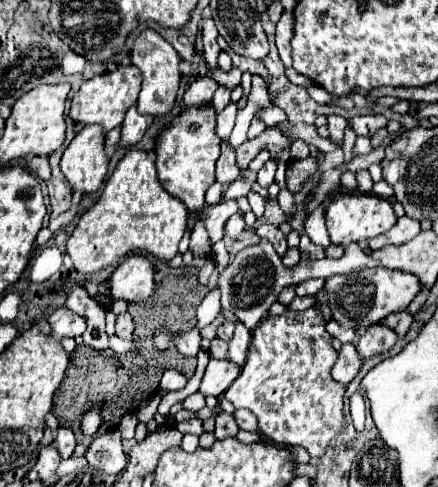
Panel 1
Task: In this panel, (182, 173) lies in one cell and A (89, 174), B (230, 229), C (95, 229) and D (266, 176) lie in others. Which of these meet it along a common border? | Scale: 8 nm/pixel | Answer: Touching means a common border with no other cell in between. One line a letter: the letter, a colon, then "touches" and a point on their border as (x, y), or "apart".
A: apart
B: apart
C: touches (163, 186)
D: apart

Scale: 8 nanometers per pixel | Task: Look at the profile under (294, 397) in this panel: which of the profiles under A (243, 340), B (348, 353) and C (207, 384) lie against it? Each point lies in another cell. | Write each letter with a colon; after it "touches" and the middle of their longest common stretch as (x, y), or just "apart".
A: touches (247, 350)
B: touches (331, 374)
C: touches (232, 383)

